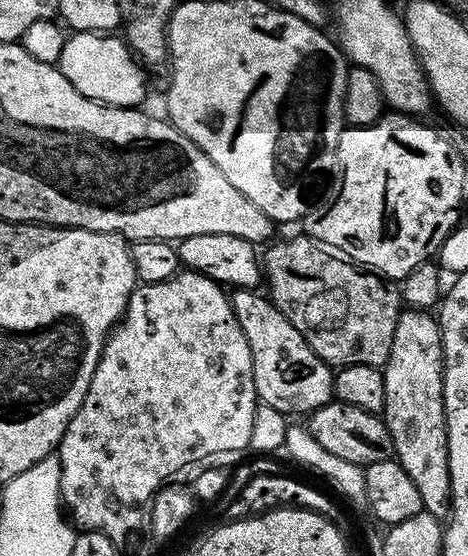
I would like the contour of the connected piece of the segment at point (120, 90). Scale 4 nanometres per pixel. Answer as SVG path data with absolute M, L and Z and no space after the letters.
M78 31L69 34L64 41L62 57L58 64L60 72L86 97L109 107L139 108L144 99L146 71L132 54L132 48L123 38L112 33L100 34L95 31Z

